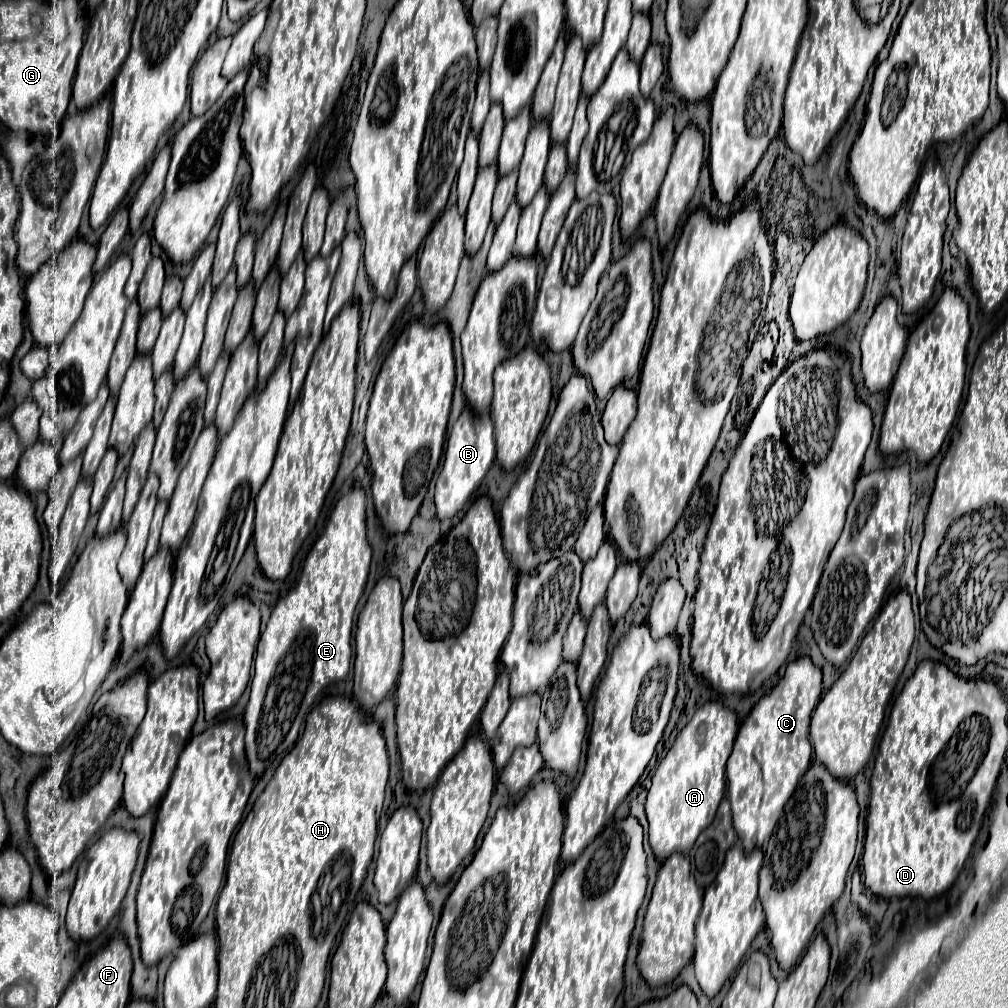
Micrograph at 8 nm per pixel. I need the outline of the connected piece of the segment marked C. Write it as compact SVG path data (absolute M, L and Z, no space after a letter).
M801 656L787 664L785 676L753 706L739 728L727 761L727 798L731 802L735 832L747 852L761 848L771 836L785 802L811 764L809 722L821 692L821 668L809 656Z

